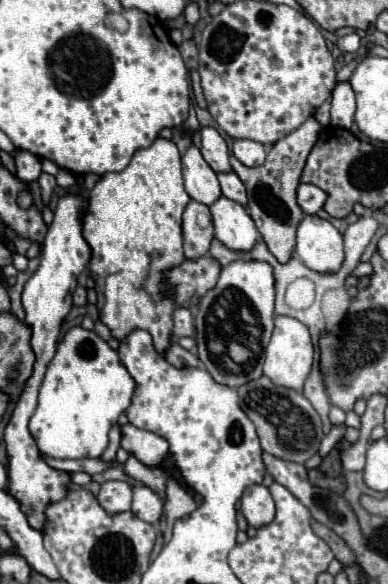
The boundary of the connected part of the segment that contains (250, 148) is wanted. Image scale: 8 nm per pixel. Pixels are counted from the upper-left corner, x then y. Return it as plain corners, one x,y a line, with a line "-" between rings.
235,140
233,156
245,166
261,166
265,162
265,146
253,140

